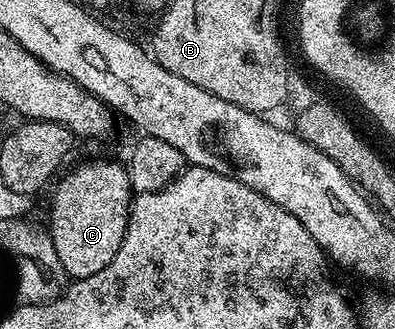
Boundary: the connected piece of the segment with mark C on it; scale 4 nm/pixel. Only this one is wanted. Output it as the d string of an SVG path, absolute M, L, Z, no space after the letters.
M87 161L84 165L79 165L76 169L65 173L58 178L59 186L56 187L55 194L51 197L49 232L53 247L56 248L61 267L71 279L97 275L97 271L109 267L113 255L117 255L121 247L121 239L125 239L127 215L131 211L133 200L129 175L126 168L120 162L118 165L115 161Z

